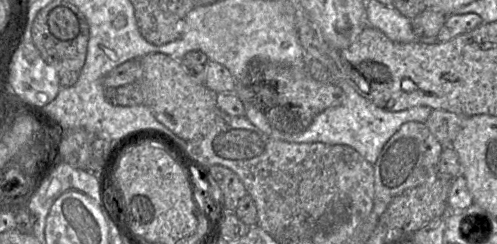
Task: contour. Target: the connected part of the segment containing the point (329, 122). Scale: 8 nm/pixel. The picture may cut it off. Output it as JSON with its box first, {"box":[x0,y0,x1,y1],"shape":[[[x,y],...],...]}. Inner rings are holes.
{"box":[243,81,431,166],"shape":[[[346,81],[338,82],[344,92],[344,101],[340,106],[330,107],[319,113],[312,123],[302,132],[289,134],[273,128],[265,115],[250,102],[243,102],[245,117],[259,130],[270,137],[289,143],[324,143],[328,145],[346,145],[355,149],[368,163],[374,166],[387,141],[407,122],[425,124],[431,111],[427,106],[415,106],[403,111],[383,110],[362,97]]]}

